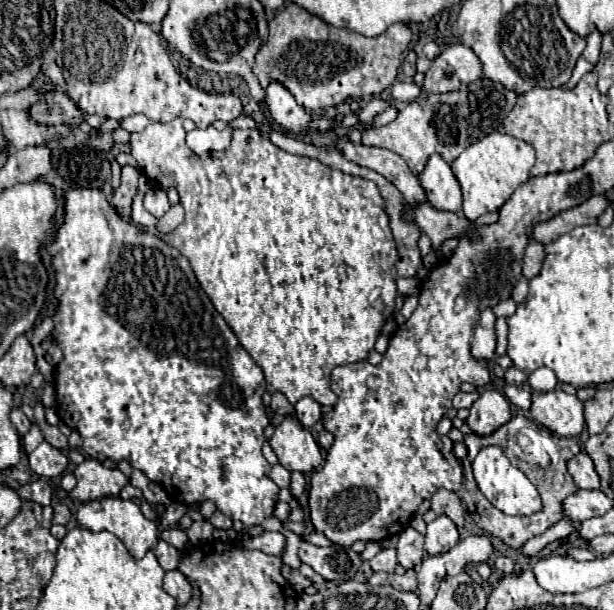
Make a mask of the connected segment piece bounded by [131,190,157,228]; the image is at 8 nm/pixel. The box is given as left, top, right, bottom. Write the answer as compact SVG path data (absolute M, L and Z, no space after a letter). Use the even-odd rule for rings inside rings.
M139 190L137 196L133 198L133 206L131 206L131 220L143 228L149 228L149 226L155 226L157 224L157 218L153 218L145 208L143 208L143 192Z

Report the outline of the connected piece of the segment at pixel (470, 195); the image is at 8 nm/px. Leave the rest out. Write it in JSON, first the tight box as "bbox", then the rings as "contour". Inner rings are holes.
{"bbox":[451,132,535,220],"contour":[[[493,132],[485,136],[483,140],[471,144],[453,164],[451,170],[455,178],[461,184],[463,190],[463,212],[467,220],[477,220],[479,216],[499,210],[511,194],[529,180],[529,170],[535,162],[535,150],[525,144],[523,140],[517,140],[509,134]]]}

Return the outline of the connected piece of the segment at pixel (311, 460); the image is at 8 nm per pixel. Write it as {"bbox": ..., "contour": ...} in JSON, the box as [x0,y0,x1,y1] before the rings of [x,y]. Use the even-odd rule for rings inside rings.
{"bbox":[269,416,323,472],"contour":[[[287,416],[275,428],[269,444],[279,458],[279,464],[291,472],[313,472],[323,462],[315,438],[293,416]]]}

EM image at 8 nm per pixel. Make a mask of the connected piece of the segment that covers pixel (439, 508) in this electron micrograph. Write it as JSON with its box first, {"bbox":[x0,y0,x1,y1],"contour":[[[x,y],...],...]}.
{"bbox":[431,488,465,528],"contour":[[[445,488],[437,490],[437,492],[433,494],[433,498],[431,498],[431,510],[433,510],[435,514],[439,514],[439,516],[441,516],[441,514],[449,516],[449,518],[455,522],[457,528],[463,528],[463,524],[465,524],[465,518],[463,518],[465,510],[463,510],[461,500],[459,500],[459,496],[457,496],[455,492],[449,492],[449,490],[445,490]]]}

